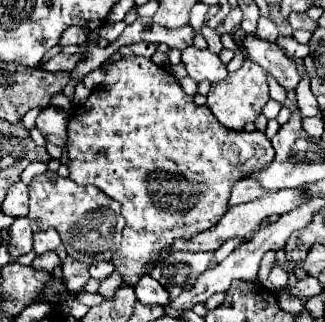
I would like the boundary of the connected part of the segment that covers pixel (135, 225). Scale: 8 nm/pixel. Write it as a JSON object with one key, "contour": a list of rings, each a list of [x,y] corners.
{"contour":[[[142,55],[122,57],[112,63],[104,83],[92,91],[84,105],[74,107],[66,145],[70,179],[80,185],[96,185],[122,205],[126,227],[120,247],[112,253],[112,263],[122,281],[132,287],[142,275],[150,273],[154,259],[162,251],[170,251],[176,239],[190,239],[218,225],[220,217],[228,211],[232,185],[244,179],[244,173],[260,171],[274,159],[274,147],[264,133],[244,133],[224,127],[208,107],[198,107],[194,99],[182,91],[174,75]]]}

